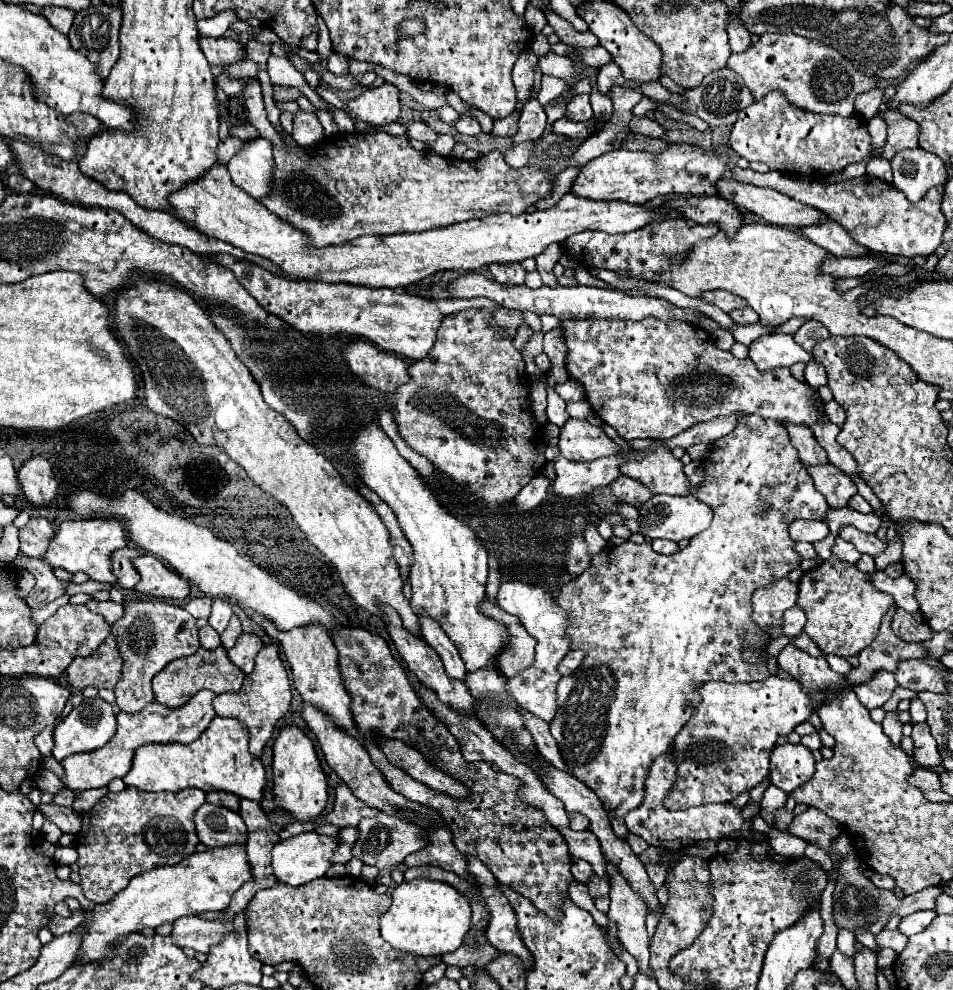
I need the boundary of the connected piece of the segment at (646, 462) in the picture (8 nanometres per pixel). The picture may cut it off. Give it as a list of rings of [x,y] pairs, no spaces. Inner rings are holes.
[[[665,446],[655,448],[641,460],[623,460],[619,468],[625,476],[645,484],[653,494],[689,494],[689,482],[683,474],[681,460],[677,460]]]

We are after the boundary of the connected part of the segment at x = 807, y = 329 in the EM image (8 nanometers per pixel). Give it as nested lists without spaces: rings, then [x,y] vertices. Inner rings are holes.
[[[809,320],[809,322],[805,322],[805,324],[795,332],[795,342],[797,342],[799,346],[803,346],[807,352],[813,352],[815,344],[821,342],[821,340],[825,340],[825,338],[829,338],[829,336],[831,336],[831,334],[827,332],[827,328],[825,328],[821,322]]]

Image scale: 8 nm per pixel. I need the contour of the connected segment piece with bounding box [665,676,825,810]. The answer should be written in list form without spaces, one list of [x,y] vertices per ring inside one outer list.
[[[769,676],[767,680],[763,682],[753,682],[753,684],[727,684],[727,682],[707,682],[699,688],[699,694],[701,694],[701,704],[697,706],[695,714],[691,716],[691,720],[687,722],[685,730],[681,730],[675,740],[673,740],[673,754],[677,756],[677,762],[679,762],[679,774],[677,774],[677,782],[675,786],[669,790],[669,794],[665,796],[665,808],[667,810],[685,810],[685,808],[691,808],[691,806],[701,806],[701,804],[717,804],[717,802],[731,802],[735,796],[739,796],[741,792],[745,790],[751,790],[755,788],[757,784],[761,784],[767,776],[769,776],[769,754],[771,750],[775,748],[779,736],[787,736],[789,732],[793,732],[793,728],[801,722],[807,722],[809,716],[817,710],[817,704],[821,704],[821,700],[825,696],[809,696],[807,692],[803,692],[801,684],[797,684],[797,680],[793,678],[779,678],[779,676]]]

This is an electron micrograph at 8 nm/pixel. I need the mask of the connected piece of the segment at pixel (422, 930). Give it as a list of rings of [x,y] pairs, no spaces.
[[[411,880],[393,890],[391,908],[379,918],[381,936],[399,950],[417,956],[441,956],[457,950],[471,930],[471,906],[453,886],[437,880]]]

